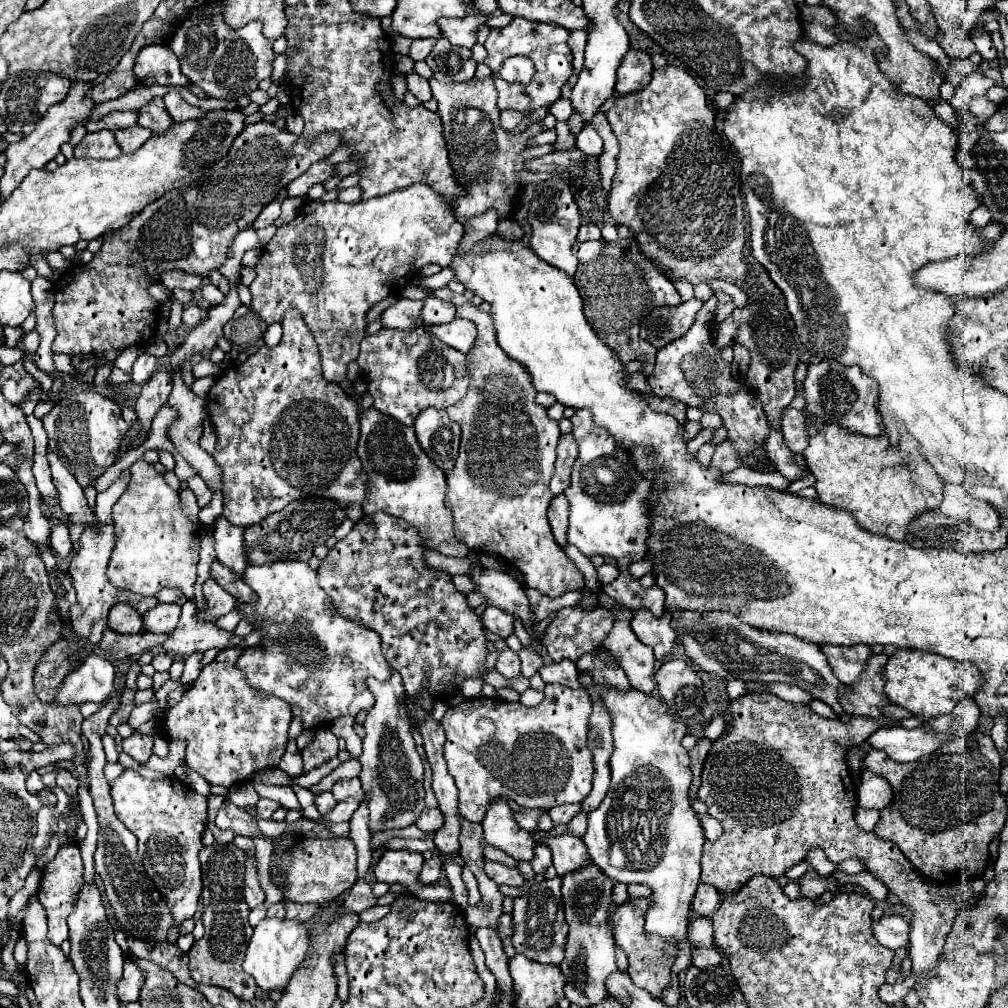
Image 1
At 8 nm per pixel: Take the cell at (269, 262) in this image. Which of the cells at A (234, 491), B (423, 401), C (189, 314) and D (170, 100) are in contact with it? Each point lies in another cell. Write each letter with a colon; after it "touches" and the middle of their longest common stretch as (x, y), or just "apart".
A: touches (314, 340)
B: touches (359, 347)
C: apart
D: apart

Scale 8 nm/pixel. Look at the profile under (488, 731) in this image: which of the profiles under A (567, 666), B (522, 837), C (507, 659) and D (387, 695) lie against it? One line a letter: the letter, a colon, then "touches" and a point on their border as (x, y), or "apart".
A: touches (565, 685)
B: touches (487, 808)
C: apart
D: apart

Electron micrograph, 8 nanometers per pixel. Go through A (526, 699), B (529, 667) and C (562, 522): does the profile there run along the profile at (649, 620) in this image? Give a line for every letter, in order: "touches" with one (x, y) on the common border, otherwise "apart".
A: apart
B: apart
C: apart

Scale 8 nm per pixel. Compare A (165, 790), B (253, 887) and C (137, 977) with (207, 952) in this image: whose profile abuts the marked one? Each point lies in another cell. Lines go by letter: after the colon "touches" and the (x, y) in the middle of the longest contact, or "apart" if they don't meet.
A: touches (197, 854)
B: touches (244, 884)
C: apart

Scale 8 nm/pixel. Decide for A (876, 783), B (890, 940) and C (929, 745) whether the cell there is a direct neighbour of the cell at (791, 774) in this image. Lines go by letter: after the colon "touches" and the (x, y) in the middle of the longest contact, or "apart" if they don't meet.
A: touches (856, 797)
B: touches (908, 934)
C: touches (873, 732)

